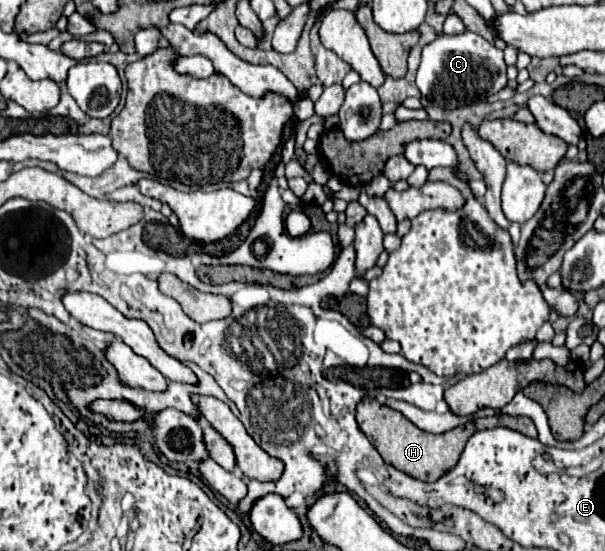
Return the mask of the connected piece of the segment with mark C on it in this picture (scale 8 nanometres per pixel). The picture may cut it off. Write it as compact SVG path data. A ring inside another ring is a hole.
M464 31L462 35L442 35L422 51L416 85L422 91L422 105L464 107L482 101L486 95L498 93L506 85L506 63L500 49L490 45L476 33Z

